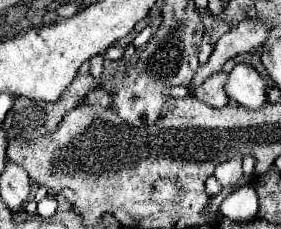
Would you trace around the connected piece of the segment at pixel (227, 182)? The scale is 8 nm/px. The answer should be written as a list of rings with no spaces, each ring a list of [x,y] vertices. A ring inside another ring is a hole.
[[[232,158],[232,160],[226,160],[224,164],[220,164],[216,168],[216,178],[218,182],[222,184],[222,188],[232,188],[240,178],[242,178],[242,158]]]

